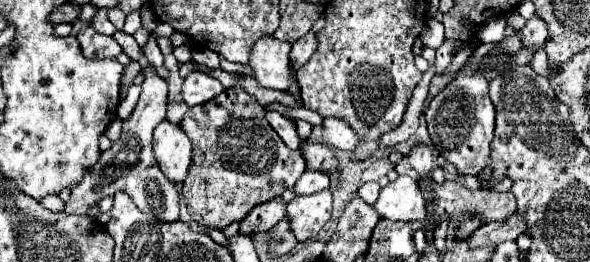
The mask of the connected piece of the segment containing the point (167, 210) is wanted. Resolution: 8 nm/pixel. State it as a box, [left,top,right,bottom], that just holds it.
[63,65,179,221]

